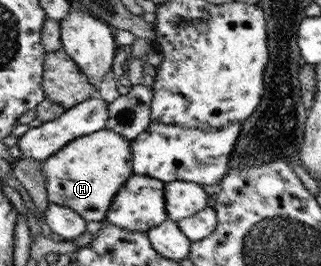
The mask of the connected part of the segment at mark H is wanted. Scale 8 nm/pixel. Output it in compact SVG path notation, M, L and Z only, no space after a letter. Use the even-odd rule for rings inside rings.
M106 127L77 137L41 163L49 203L67 206L87 221L102 222L112 207L116 193L134 173L132 159L131 142L123 134L114 133Z

